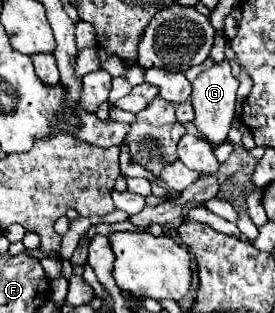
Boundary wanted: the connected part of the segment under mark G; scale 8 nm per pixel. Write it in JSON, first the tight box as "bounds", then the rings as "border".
{"bounds":[191,60,239,146],"border":[[[227,60],[215,62],[211,68],[203,70],[195,80],[193,80],[193,92],[191,92],[191,104],[195,108],[195,128],[199,134],[211,142],[211,146],[219,146],[225,142],[231,120],[233,120],[233,110],[235,110],[235,92],[239,88],[239,80],[231,74],[231,64]]]}

